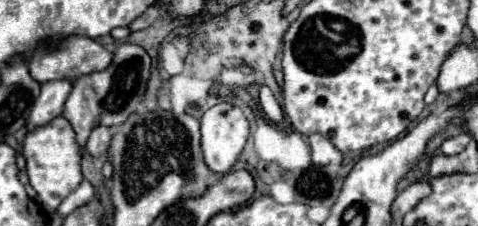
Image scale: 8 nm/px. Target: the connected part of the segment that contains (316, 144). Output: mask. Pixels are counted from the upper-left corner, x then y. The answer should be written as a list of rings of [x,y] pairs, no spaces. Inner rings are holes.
[[[310,135],[310,147],[314,149],[312,163],[316,165],[340,165],[342,163],[342,153],[322,135]]]

